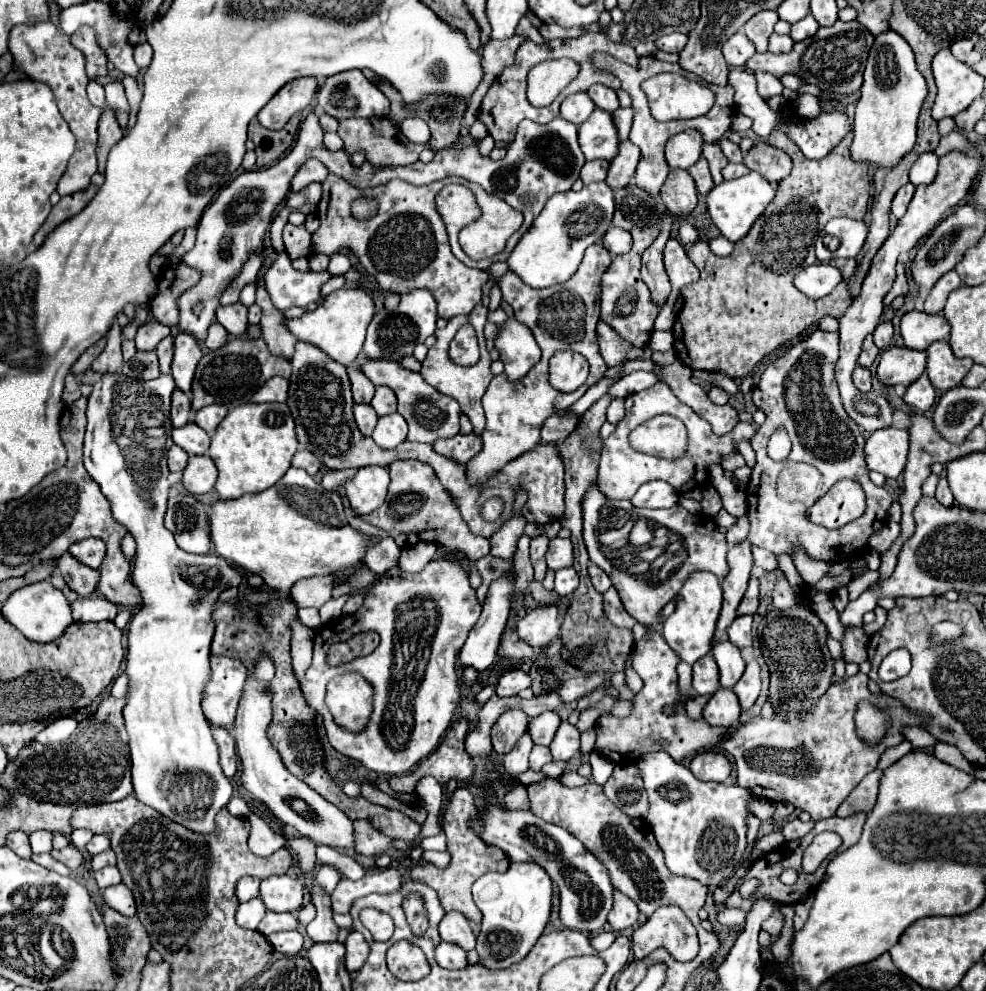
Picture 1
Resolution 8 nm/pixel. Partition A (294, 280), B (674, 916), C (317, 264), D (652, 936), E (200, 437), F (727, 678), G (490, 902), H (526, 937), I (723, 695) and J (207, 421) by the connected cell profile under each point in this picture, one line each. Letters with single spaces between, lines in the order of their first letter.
A
B D
C
E
F
G H
I
J

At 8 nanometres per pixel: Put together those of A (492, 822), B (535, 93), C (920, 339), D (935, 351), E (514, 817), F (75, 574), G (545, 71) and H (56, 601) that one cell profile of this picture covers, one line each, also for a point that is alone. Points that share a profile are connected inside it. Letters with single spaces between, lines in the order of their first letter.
A E
B G
C
D
F
H

